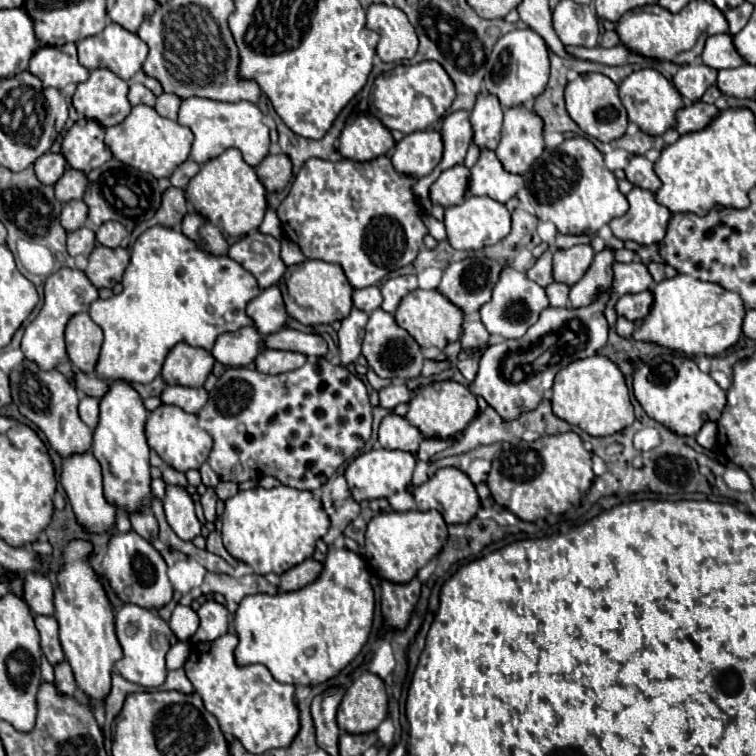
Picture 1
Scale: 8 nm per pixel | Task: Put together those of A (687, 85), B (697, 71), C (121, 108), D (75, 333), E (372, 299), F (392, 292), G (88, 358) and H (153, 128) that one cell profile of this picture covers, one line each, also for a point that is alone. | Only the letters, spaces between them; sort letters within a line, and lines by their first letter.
A B
C
D G
E
F
H

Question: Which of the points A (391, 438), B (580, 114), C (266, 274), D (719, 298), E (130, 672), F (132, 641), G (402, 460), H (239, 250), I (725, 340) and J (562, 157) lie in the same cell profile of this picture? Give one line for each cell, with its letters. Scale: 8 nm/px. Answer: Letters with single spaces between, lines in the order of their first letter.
A
B
C H
D I
E F
G
J

